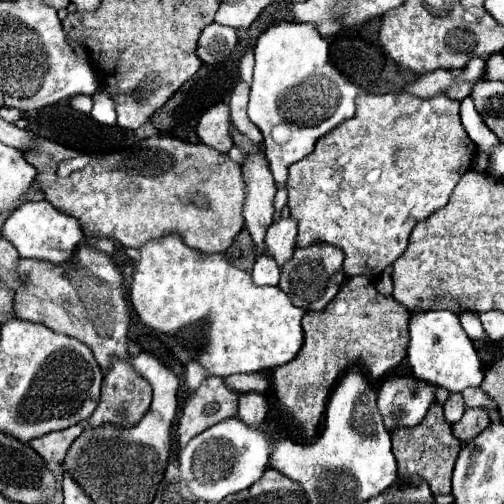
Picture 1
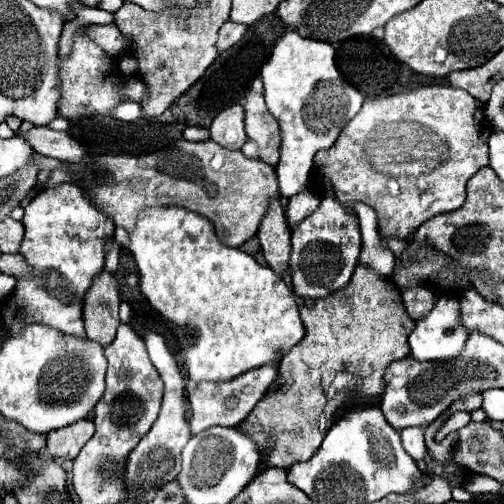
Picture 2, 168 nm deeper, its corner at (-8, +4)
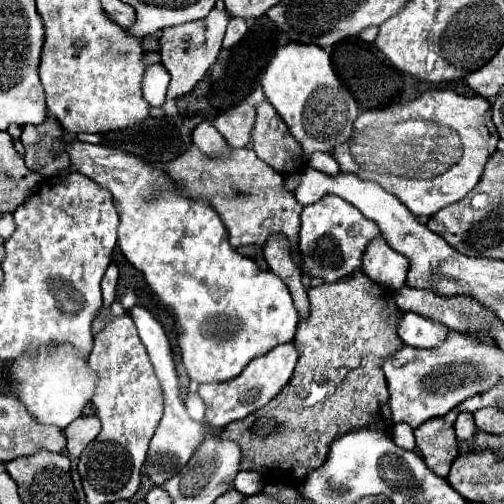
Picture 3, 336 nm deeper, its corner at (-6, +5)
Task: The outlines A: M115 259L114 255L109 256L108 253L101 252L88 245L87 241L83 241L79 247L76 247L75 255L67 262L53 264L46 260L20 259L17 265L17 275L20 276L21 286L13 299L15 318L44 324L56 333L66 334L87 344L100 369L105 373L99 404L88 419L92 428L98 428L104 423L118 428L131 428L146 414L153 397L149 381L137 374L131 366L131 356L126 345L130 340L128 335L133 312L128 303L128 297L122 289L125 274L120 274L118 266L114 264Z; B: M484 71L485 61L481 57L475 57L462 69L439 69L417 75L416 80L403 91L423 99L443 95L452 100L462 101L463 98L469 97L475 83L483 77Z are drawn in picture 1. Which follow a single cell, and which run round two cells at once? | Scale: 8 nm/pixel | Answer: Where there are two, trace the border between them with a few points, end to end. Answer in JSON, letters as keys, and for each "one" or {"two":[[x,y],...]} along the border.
{"A":{"two":[[129,357],[114,357],[111,360],[108,371],[105,373]]},"B":{"two":[[461,69],[457,77],[460,81],[475,82]]}}

